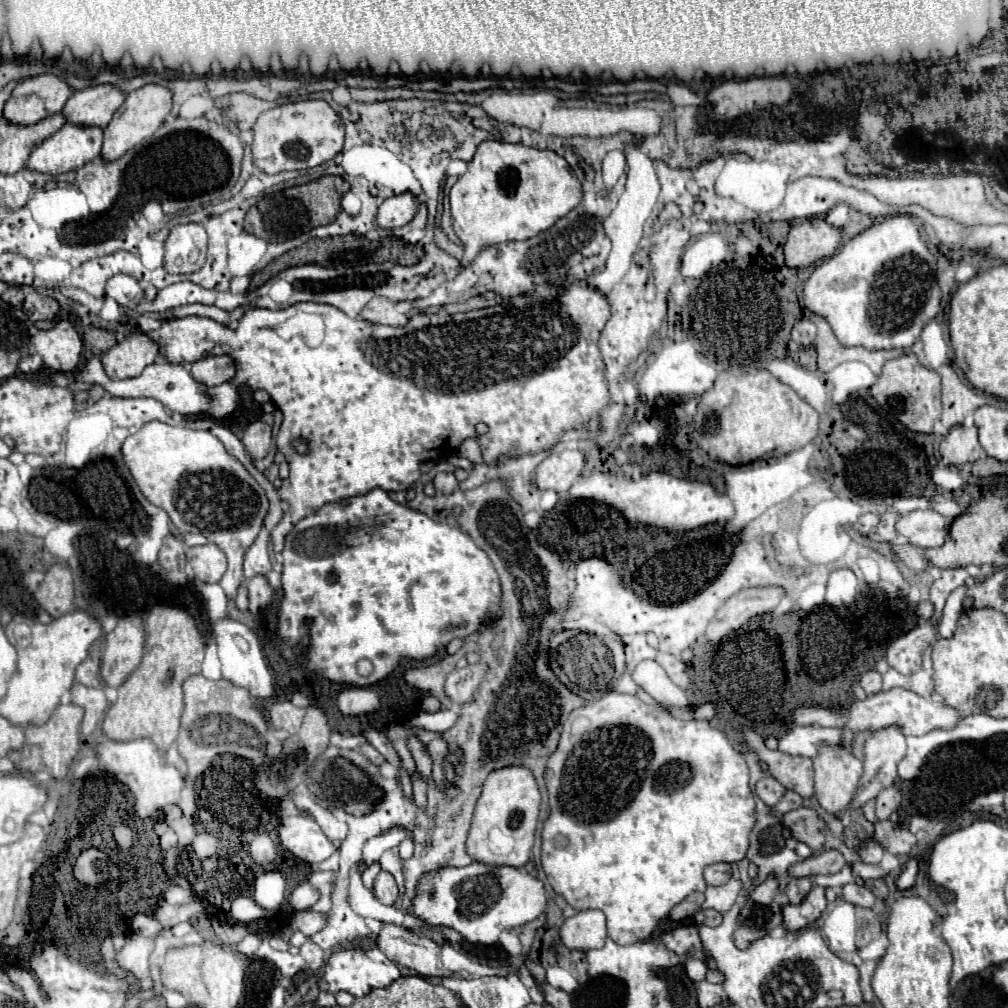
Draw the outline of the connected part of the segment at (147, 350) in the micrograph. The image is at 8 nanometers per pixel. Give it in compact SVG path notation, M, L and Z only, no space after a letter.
M134 332L124 342L108 350L102 364L110 378L124 380L140 376L146 366L163 360L164 356L160 354L160 346L156 342L146 338L142 332Z

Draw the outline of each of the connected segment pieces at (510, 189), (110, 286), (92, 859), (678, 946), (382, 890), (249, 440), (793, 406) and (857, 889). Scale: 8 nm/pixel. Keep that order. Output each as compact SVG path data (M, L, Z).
M484 140L474 158L468 164L468 170L456 180L450 190L450 210L454 232L464 244L462 266L468 266L484 246L508 242L508 240L528 240L544 230L548 230L556 220L566 216L582 200L582 184L574 176L570 164L552 150L536 150L522 144L506 144L496 140Z
M116 274L116 276L112 276L112 280L108 280L106 294L110 298L114 298L120 306L132 310L144 298L144 288L140 286L140 282L136 278L132 278L128 274Z
M90 848L80 854L74 866L74 876L84 884L106 884L118 880L120 868L108 860L108 856L96 848Z
M694 924L692 926L678 926L676 930L664 934L660 938L660 942L664 942L666 948L670 948L672 952L676 952L680 956L696 954L702 948L700 934L698 934L698 928Z
M382 870L382 872L376 876L376 880L374 880L374 890L372 890L372 892L374 892L374 896L376 896L382 904L392 906L392 904L396 902L396 896L398 896L398 886L396 886L392 874Z
M262 420L252 422L244 430L242 444L244 444L244 450L248 452L248 456L252 458L252 462L256 462L268 454L270 442L272 442L272 428Z
M768 370L740 376L722 372L714 386L698 400L694 440L712 460L738 466L754 462L764 454L784 456L804 448L818 436L818 420L818 412Z
M846 884L846 886L842 888L842 896L844 896L844 900L848 900L850 904L854 904L854 906L864 906L864 908L870 908L870 906L874 906L874 904L878 902L878 898L876 898L870 890L866 890L864 886L858 886L858 884Z

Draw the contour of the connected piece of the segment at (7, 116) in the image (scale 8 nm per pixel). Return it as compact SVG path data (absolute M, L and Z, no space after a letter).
M42 74L16 84L4 106L4 120L10 124L36 124L44 116L62 112L74 90L54 74Z

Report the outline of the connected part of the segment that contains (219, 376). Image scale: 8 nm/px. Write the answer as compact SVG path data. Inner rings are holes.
M206 356L192 364L192 376L208 386L230 382L236 374L236 360L232 356Z

